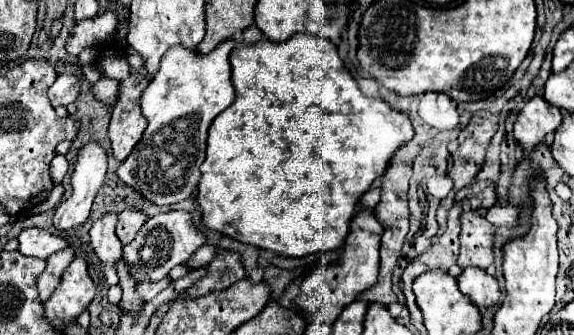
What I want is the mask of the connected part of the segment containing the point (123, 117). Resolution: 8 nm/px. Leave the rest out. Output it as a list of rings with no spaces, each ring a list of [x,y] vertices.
[[[130,75],[120,81],[118,99],[114,103],[112,121],[108,127],[112,151],[118,161],[124,161],[130,155],[146,129],[146,117],[140,111],[140,97],[146,87],[148,79],[144,75]]]

